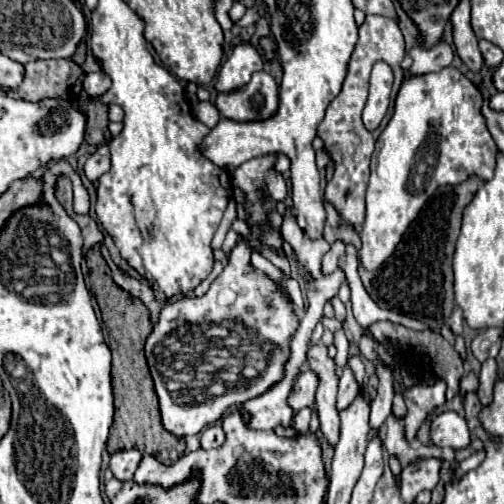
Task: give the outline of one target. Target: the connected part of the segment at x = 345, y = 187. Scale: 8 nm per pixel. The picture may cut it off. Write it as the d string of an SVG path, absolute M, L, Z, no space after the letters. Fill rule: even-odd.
M367 15L365 23L359 27L359 39L357 39L357 45L349 59L349 65L347 65L347 77L343 81L343 89L329 103L325 119L317 127L317 135L325 141L325 149L327 149L329 157L335 161L335 175L327 183L325 199L329 203L333 203L335 209L339 211L341 219L345 223L349 223L351 227L355 227L357 231L361 231L361 225L365 219L365 189L367 189L367 181L369 181L369 161L371 161L371 155L375 149L375 141L393 115L397 91L405 77L405 71L401 69L403 57L405 57L405 43L403 43L403 35L401 35L397 21L393 21L389 17L381 17L381 15ZM375 61L391 63L391 69L395 71L395 83L393 83L393 91L390 94L391 102L388 111L379 125L379 129L367 131L361 121L361 111L367 101L369 75L371 75L371 67Z

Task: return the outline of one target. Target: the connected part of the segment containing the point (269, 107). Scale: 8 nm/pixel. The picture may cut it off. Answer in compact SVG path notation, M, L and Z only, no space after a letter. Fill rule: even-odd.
M257 71L251 81L235 93L219 93L215 107L225 119L231 121L265 121L273 117L279 105L279 85L275 79Z

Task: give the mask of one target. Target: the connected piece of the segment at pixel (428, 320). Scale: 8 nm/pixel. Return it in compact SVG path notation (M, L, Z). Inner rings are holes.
M471 177L461 185L439 187L433 199L421 209L419 217L411 223L395 253L389 257L389 273L369 273L359 265L361 281L371 295L371 299L383 309L383 301L391 311L415 317L423 321L429 329L439 331L455 303L453 303L453 269L451 261L455 255L455 243L461 229L461 217L475 191L479 189L479 179Z

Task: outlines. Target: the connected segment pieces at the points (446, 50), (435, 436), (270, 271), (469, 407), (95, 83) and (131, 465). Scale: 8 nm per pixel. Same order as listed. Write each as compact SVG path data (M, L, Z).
M437 43L431 49L416 46L409 51L408 55L413 59L413 65L407 71L407 77L441 71L443 67L449 67L453 61L453 49L447 43Z
M455 411L439 413L431 423L431 441L437 447L453 447L457 451L465 449L469 445L469 439L471 433L467 421Z
M258 252L251 254L251 264L258 271L267 274L273 281L281 281L283 279L280 270Z
M468 393L463 401L465 409L465 418L467 421L475 418L480 413L483 405L480 403L477 393Z
M103 71L87 73L85 79L83 79L83 87L85 87L85 91L87 91L91 97L101 97L101 95L109 89L109 85L111 85L109 75L105 75Z
M129 449L129 451L117 451L111 455L109 469L119 481L131 481L133 473L137 471L137 465L141 463L141 451L139 449Z

